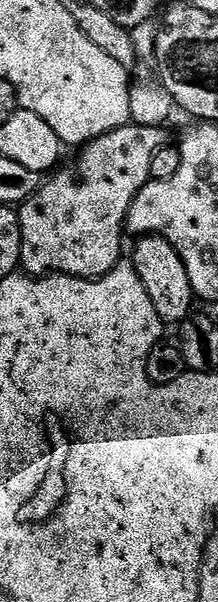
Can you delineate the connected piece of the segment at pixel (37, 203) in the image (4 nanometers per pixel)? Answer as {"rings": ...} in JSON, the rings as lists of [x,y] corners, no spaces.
{"rings":[[[133,122],[122,125],[118,130],[110,130],[106,134],[102,134],[98,138],[88,141],[79,149],[80,157],[73,162],[69,168],[61,167],[59,170],[53,171],[47,177],[48,180],[24,205],[19,205],[18,211],[20,214],[20,229],[22,230],[22,250],[20,251],[20,268],[29,276],[47,276],[49,274],[59,274],[61,276],[77,276],[83,280],[96,280],[99,276],[106,275],[111,268],[115,268],[121,263],[120,243],[126,237],[125,224],[128,219],[128,211],[132,205],[132,200],[144,189],[150,182],[148,179],[148,171],[150,170],[150,158],[158,150],[169,147],[167,127],[154,127],[138,125]]]}

